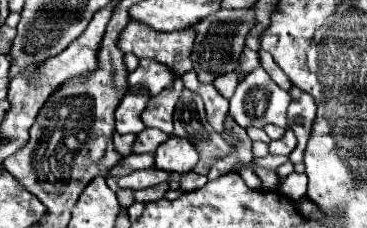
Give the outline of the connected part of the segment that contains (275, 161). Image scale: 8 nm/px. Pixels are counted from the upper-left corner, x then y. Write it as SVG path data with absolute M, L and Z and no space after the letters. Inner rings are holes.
M267 155L267 157L263 157L263 159L253 159L257 165L261 165L261 167L265 167L265 169L277 169L279 165L283 165L283 163L287 163L289 159L287 157L279 157L279 155Z

